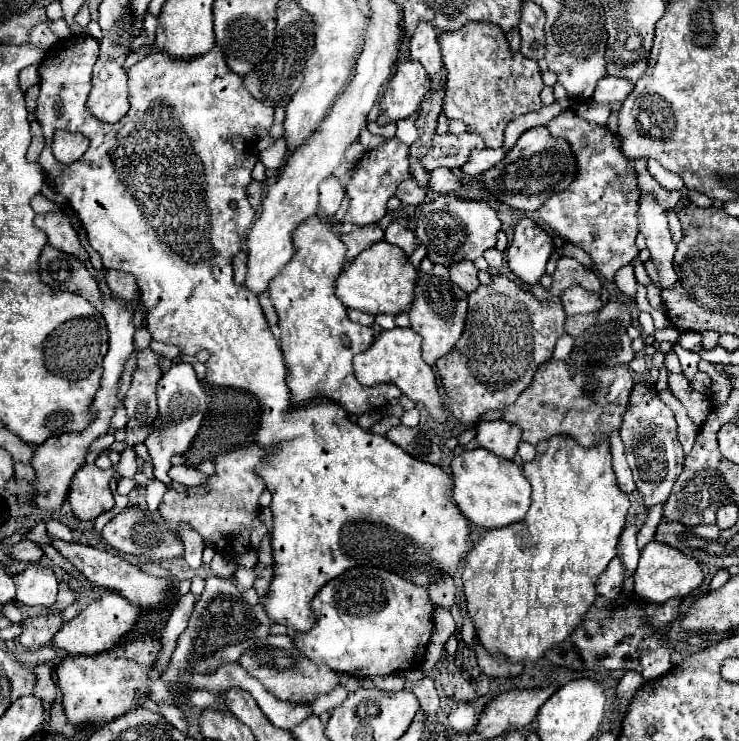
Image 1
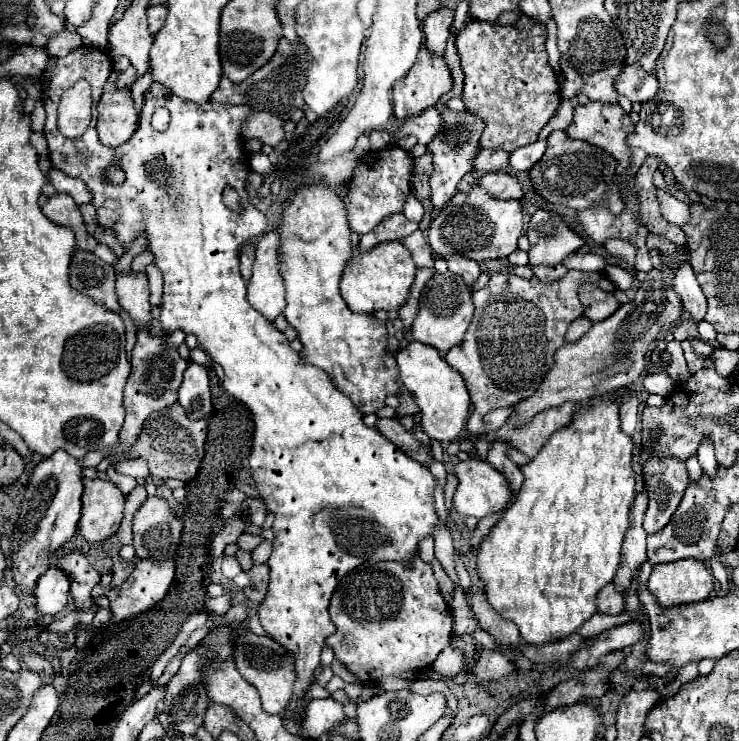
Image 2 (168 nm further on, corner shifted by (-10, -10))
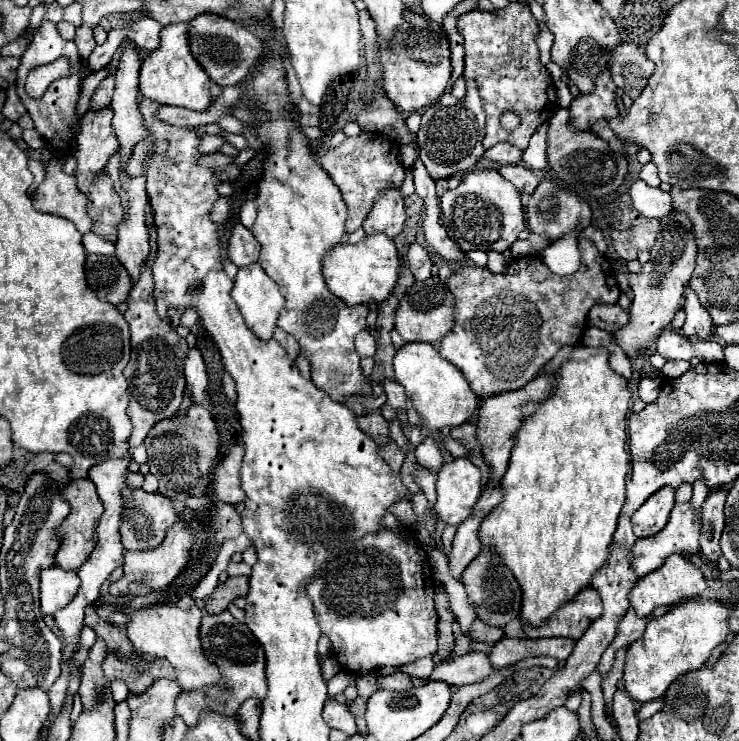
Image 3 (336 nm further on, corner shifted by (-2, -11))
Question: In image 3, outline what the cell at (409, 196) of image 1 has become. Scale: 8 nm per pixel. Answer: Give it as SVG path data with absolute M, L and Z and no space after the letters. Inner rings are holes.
M466 80L466 96L462 100L454 98L450 92L444 92L444 96L440 96L440 100L432 104L432 108L426 108L422 112L422 124L418 130L418 148L420 148L420 158L434 180L474 170L474 166L480 162L484 154L482 146L484 128L486 128L484 122L486 116L474 80Z

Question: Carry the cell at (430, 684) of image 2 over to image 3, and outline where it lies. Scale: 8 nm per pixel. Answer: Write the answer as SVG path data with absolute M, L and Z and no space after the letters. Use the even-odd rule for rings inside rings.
M394 672L388 676L378 676L378 688L386 688L386 690L402 690L402 688L410 688L412 686L412 678L404 672Z

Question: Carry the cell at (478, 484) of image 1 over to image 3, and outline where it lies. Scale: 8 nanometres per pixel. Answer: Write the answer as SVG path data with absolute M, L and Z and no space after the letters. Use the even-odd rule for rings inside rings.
M454 458L444 464L436 480L436 512L446 524L458 526L472 512L480 496L480 470L468 458Z

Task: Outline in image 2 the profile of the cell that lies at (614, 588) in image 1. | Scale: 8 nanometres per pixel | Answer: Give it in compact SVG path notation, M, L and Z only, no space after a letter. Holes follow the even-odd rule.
M608 583L600 593L598 593L598 613L608 613L608 615L618 615L624 611L624 595L618 591L614 583Z

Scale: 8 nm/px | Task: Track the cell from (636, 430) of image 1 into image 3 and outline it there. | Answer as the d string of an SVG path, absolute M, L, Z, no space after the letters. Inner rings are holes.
M660 488L660 492L656 492L656 496L650 496L646 504L640 506L638 512L632 516L636 538L648 538L658 534L666 526L672 508L674 488Z

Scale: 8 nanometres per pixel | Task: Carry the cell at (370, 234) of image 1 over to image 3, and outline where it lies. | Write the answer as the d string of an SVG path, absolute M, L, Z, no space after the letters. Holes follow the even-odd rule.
M388 188L376 198L370 214L364 220L364 230L368 236L386 232L390 238L394 238L404 230L404 220L404 196L400 188Z

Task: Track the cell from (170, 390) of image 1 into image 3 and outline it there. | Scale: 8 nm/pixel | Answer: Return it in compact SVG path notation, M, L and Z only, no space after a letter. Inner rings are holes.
M198 348L188 350L184 358L184 372L186 372L186 386L192 392L194 404L202 404L206 386L208 386L208 374L206 374L206 364Z

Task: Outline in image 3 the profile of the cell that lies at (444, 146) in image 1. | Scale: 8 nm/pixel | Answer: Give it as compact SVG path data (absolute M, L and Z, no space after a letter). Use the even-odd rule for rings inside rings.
M498 142L494 148L484 152L484 158L498 162L498 164L520 164L522 162L522 150L512 146L510 142Z

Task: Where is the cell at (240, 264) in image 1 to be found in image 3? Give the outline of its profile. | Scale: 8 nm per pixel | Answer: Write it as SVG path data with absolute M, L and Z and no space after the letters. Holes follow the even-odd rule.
M236 222L232 228L232 236L228 240L228 258L242 268L258 262L258 256L260 256L260 242L244 224Z

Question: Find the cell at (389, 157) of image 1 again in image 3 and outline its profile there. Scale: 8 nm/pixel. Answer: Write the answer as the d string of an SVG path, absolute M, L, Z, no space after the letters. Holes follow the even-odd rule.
M362 132L360 136L346 138L340 146L330 148L322 158L324 170L330 174L334 184L340 188L344 202L348 206L348 220L346 220L346 232L354 232L362 226L366 220L376 194L384 192L390 186L400 186L404 180L404 166L398 160L398 148L400 144L386 138L380 132Z

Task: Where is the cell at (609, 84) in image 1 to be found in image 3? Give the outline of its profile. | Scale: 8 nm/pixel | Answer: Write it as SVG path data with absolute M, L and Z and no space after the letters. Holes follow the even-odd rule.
M618 44L612 50L610 70L614 84L630 98L638 98L654 72L654 62L648 60L644 48L636 44Z

